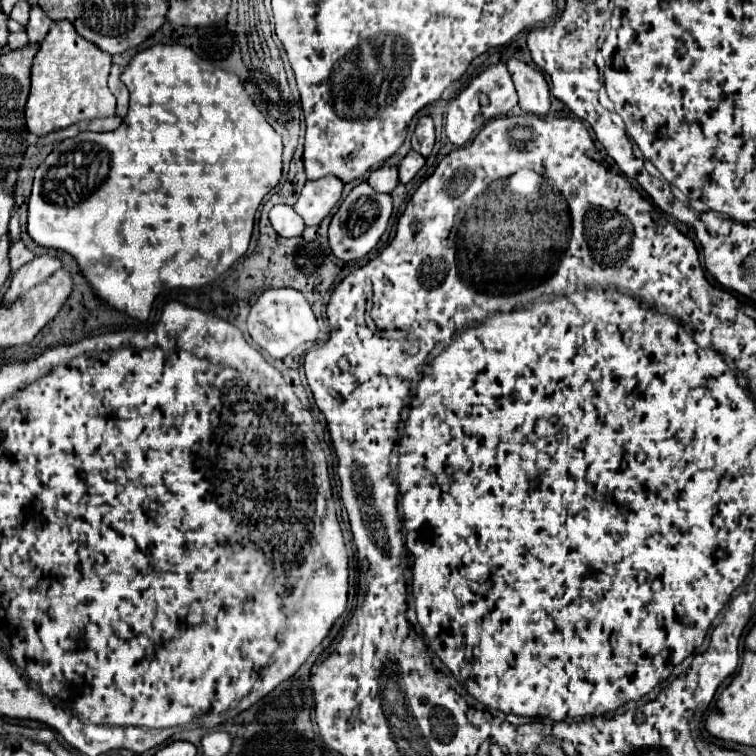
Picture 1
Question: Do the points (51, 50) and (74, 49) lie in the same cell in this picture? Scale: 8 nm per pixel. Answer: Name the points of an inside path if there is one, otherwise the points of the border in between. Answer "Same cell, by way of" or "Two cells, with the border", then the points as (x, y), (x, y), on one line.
Same cell, by way of (63, 44)

